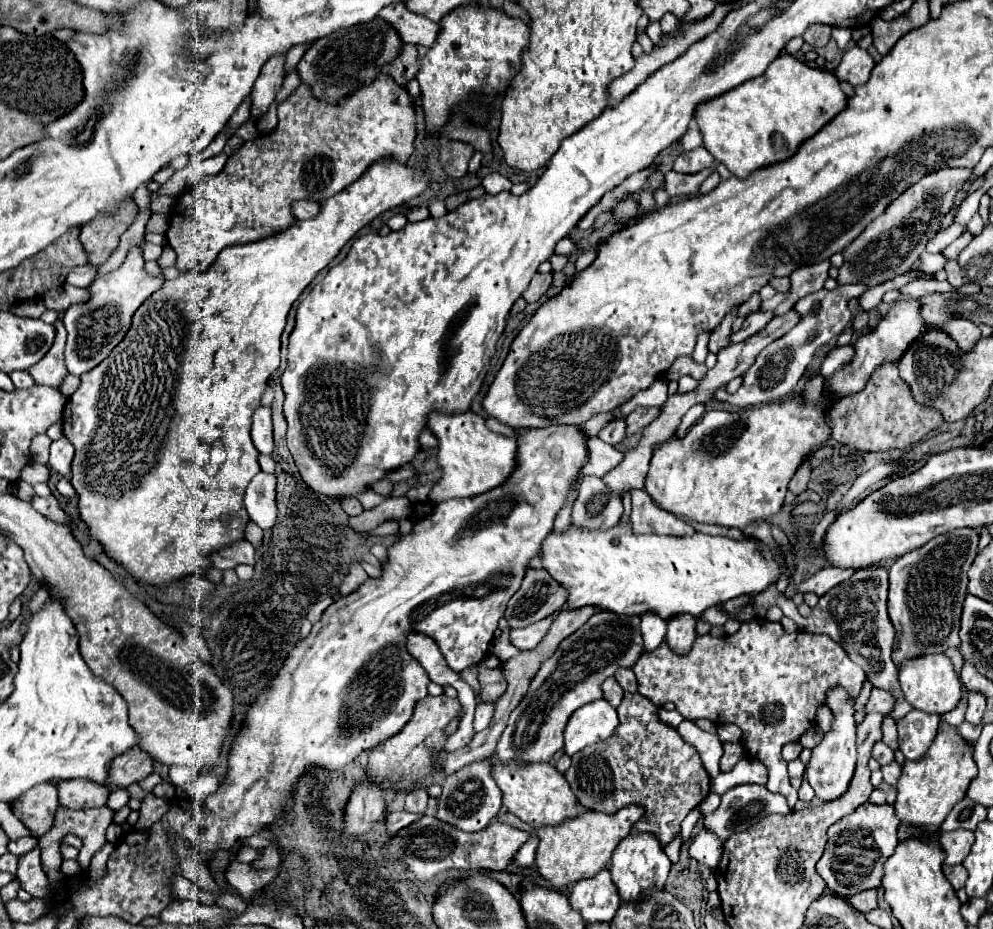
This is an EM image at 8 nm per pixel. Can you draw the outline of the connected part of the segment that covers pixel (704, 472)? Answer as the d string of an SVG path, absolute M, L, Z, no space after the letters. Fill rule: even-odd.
M799 396L771 402L761 408L743 408L739 412L711 410L687 430L685 438L671 438L653 450L645 492L659 508L693 522L743 530L749 524L767 520L781 510L787 496L787 484L797 466L809 456L811 448L825 444L831 436L831 428L825 424L819 406L819 400L805 404L803 396Z

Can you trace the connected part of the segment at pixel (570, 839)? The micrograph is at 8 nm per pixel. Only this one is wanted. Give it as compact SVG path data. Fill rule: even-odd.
M639 804L621 808L615 814L599 814L591 810L583 810L575 818L563 820L559 826L547 826L545 830L537 830L539 848L535 864L539 874L547 878L555 888L567 886L569 882L577 882L581 878L595 876L601 868L609 866L613 848L631 832L633 824L643 818L645 808Z

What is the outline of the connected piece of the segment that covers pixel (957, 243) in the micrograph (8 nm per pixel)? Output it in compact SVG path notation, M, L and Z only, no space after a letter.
M968 230L965 231L950 246L947 246L942 254L951 259L957 259L961 250L968 246L973 237L974 236Z

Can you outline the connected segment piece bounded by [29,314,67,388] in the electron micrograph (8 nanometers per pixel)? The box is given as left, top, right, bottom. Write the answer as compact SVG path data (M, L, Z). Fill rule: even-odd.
M63 314L61 318L53 324L55 326L55 342L51 346L51 350L47 352L47 356L43 356L43 360L39 360L39 364L29 368L29 374L33 376L33 380L37 384L45 384L45 386L59 386L61 380L67 376L67 368L63 362L63 348L65 348L65 326L63 326Z

